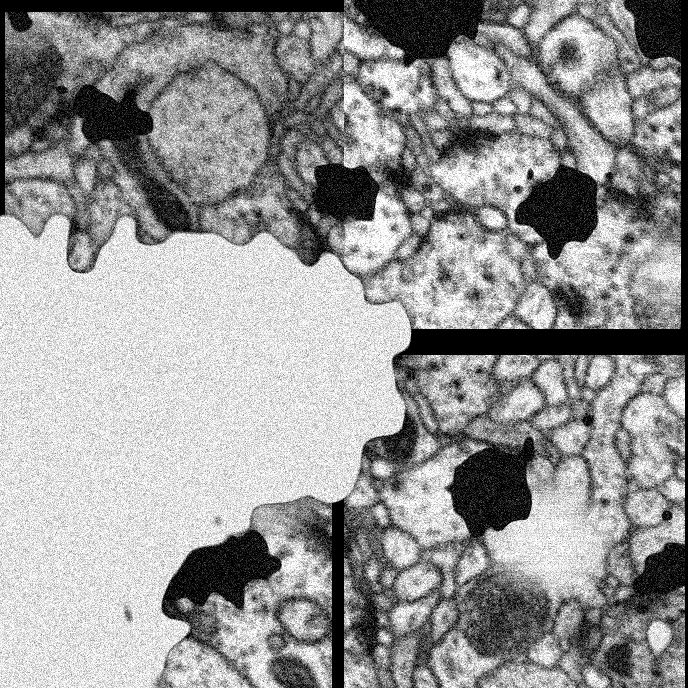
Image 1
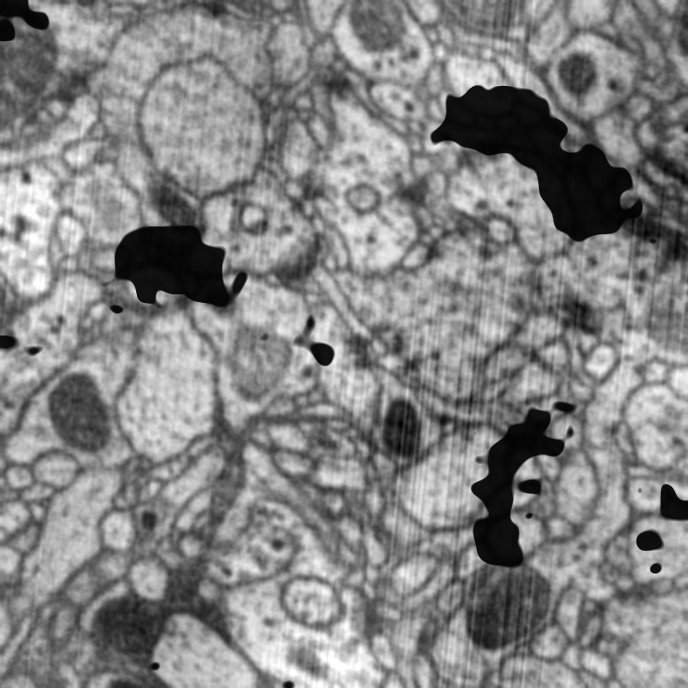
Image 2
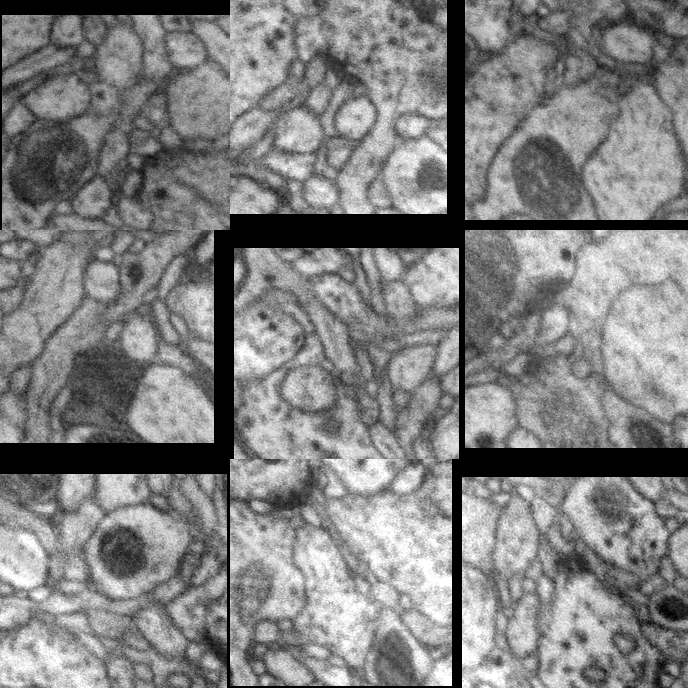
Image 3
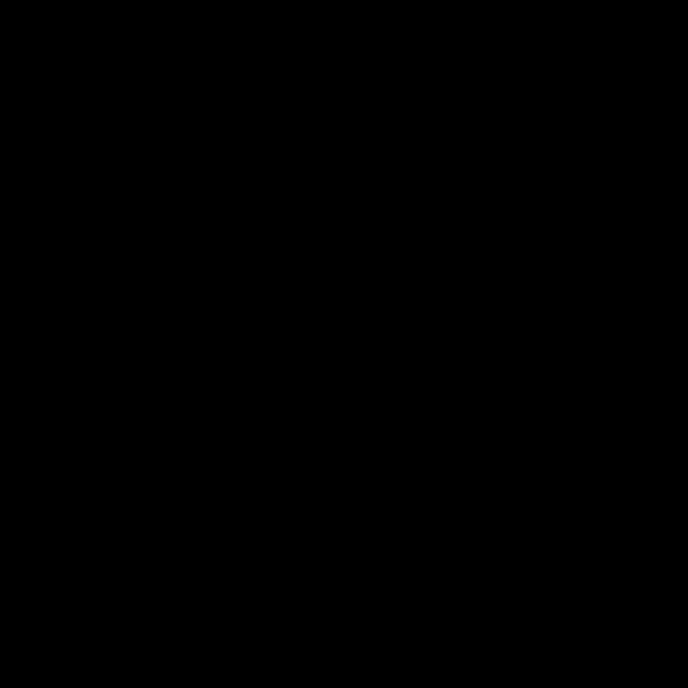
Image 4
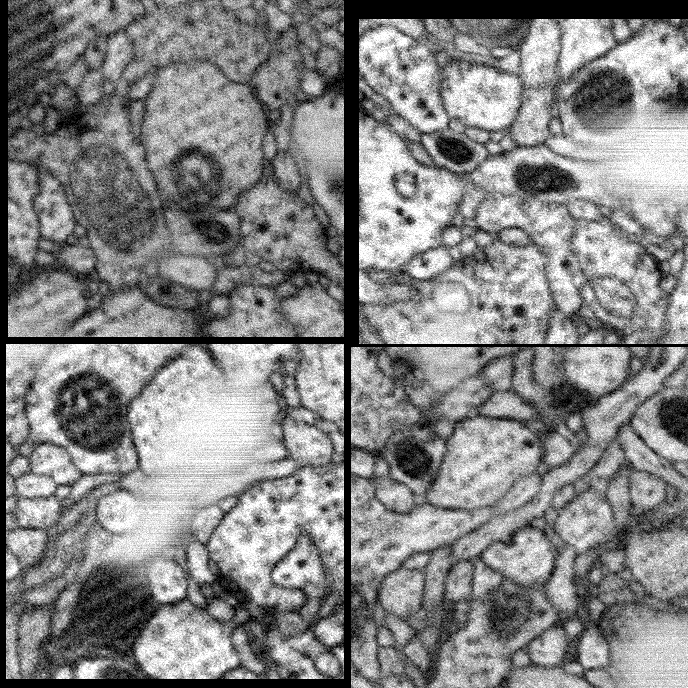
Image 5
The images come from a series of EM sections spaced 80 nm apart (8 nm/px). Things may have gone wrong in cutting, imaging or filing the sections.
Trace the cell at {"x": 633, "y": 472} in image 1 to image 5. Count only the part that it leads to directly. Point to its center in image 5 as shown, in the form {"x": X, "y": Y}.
{"x": 679, "y": 425}

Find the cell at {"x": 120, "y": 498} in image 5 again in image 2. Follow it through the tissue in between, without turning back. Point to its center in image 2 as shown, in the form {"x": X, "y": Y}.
{"x": 118, "y": 529}

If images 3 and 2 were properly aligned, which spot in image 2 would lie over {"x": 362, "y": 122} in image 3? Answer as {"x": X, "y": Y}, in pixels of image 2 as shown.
{"x": 603, "y": 367}

